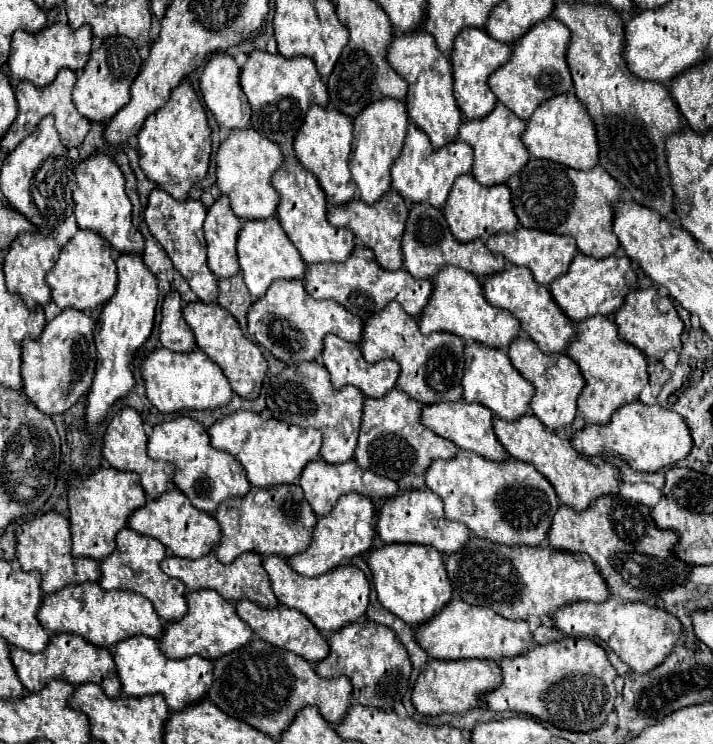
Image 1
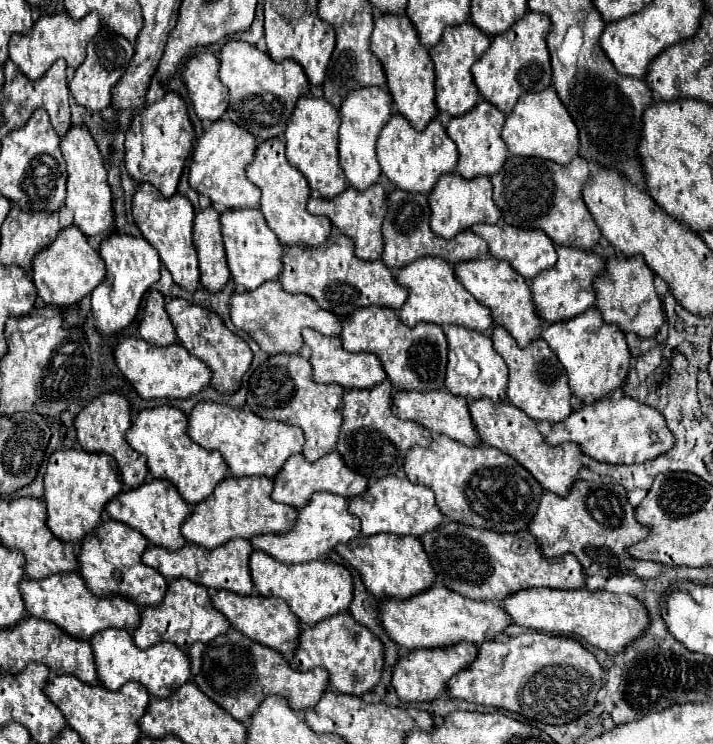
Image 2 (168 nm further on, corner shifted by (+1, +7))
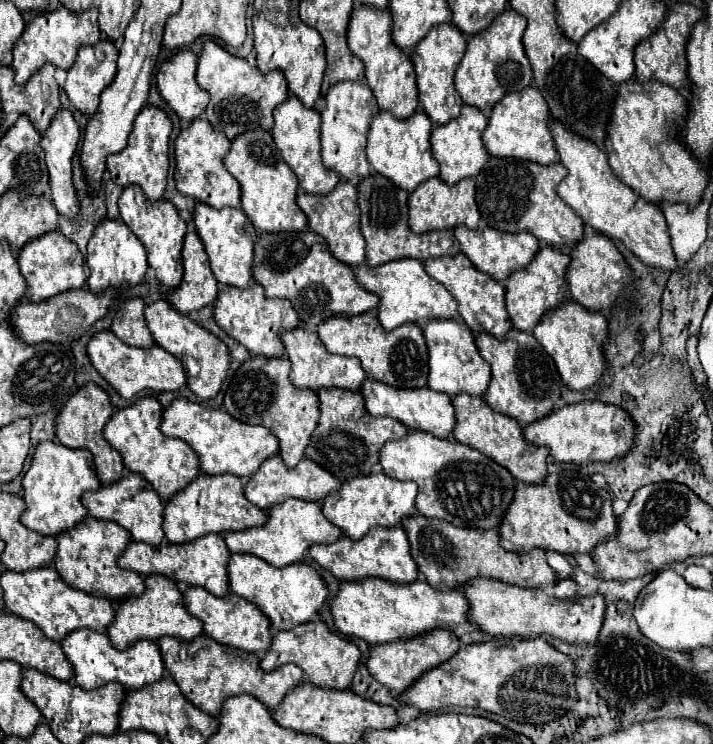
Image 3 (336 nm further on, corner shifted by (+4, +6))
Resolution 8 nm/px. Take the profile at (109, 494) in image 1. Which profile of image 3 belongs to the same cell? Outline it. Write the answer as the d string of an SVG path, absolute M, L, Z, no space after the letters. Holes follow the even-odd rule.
M40 442L34 450L28 472L22 478L22 498L26 510L20 516L20 522L38 534L56 536L60 530L68 530L80 522L86 512L80 502L80 496L90 490L98 490L100 482L92 466L92 454L86 448L66 448L58 442Z

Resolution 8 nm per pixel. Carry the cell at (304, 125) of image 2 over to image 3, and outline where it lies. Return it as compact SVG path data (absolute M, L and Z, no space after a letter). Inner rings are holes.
M290 96L274 110L274 128L272 128L274 144L278 146L284 162L298 178L298 186L308 194L328 194L340 182L338 172L326 168L320 158L320 112L314 108L306 108L296 96Z

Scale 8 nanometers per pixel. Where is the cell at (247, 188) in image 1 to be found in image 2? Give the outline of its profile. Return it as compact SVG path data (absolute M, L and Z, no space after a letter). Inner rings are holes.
M229 119L215 121L203 137L195 143L193 149L193 163L189 169L189 185L203 195L209 195L213 205L219 209L245 209L245 207L259 207L261 189L253 185L245 169L253 163L257 151L257 139L243 127L231 123Z

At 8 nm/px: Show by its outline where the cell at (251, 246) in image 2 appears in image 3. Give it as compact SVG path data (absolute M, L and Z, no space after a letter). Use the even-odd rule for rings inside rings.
M198 202L192 210L192 220L196 226L196 234L200 236L204 250L210 260L210 268L214 278L220 284L248 288L252 284L252 246L256 242L256 232L248 216L240 208L212 208L208 204Z

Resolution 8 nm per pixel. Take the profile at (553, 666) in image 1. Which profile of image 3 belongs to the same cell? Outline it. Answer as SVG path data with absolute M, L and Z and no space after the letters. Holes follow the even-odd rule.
M494 638L482 644L462 646L450 660L440 666L424 672L412 686L408 686L400 694L400 702L408 706L416 706L420 712L442 710L442 706L462 706L462 708L482 708L486 712L494 712L504 716L506 720L520 724L544 724L558 716L562 716L576 702L576 686L572 680L574 662L572 658L560 654L542 638L520 640L520 638Z

